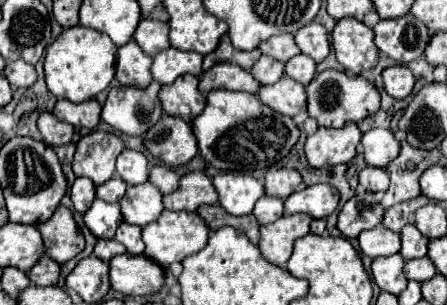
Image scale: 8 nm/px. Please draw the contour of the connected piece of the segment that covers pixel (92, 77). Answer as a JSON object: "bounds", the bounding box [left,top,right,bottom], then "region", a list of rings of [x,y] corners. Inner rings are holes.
{"bounds":[44,25,118,103],"region":[[[76,25],[72,29],[64,29],[58,39],[46,49],[44,57],[44,73],[46,85],[58,99],[68,99],[72,103],[82,103],[96,97],[104,91],[116,73],[116,57],[118,47],[108,39],[106,33]]]}

